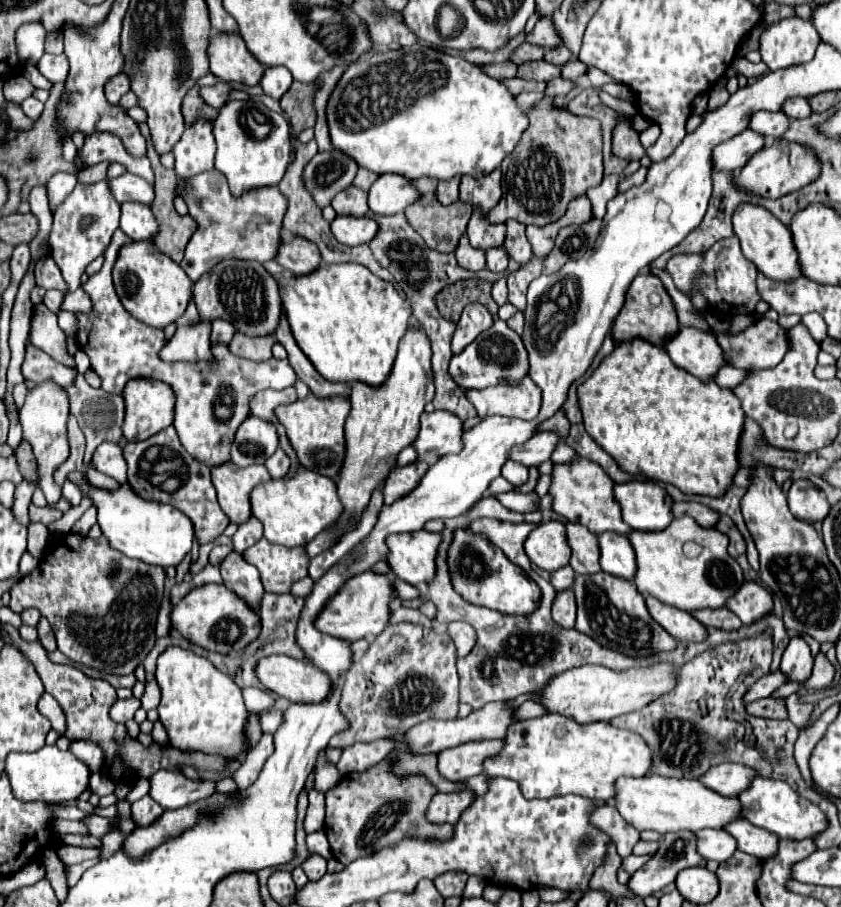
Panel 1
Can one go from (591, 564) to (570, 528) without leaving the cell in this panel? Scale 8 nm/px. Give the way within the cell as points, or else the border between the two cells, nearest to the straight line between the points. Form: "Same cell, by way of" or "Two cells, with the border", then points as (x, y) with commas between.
Same cell, by way of (580, 546)

